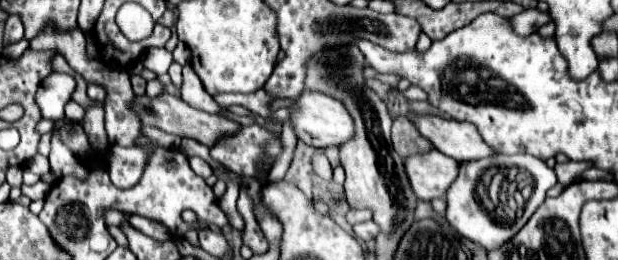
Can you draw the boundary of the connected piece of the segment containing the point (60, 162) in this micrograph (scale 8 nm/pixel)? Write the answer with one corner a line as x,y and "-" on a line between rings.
59,123
55,125
55,129
53,129
53,139
51,139
51,153
49,153
51,171
53,171
57,177
61,177
61,175
75,175
77,179
85,179
85,177
87,177
87,167
83,167
83,163
61,143
61,139
57,137
57,127
59,127

